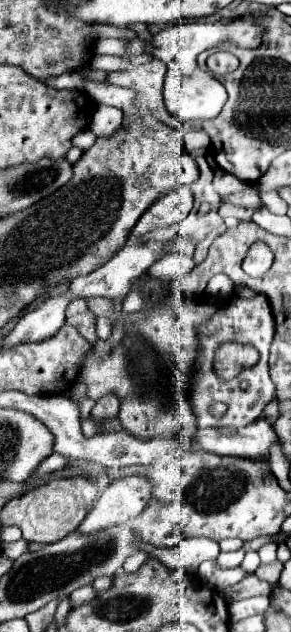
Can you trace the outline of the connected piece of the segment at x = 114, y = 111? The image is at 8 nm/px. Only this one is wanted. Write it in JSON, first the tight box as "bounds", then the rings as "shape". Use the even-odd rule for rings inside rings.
{"bounds":[90,104,122,136],"shape":[[[98,104],[96,112],[92,116],[92,122],[90,122],[90,130],[96,136],[110,136],[112,132],[118,130],[120,124],[122,124],[122,110],[120,108]]]}

